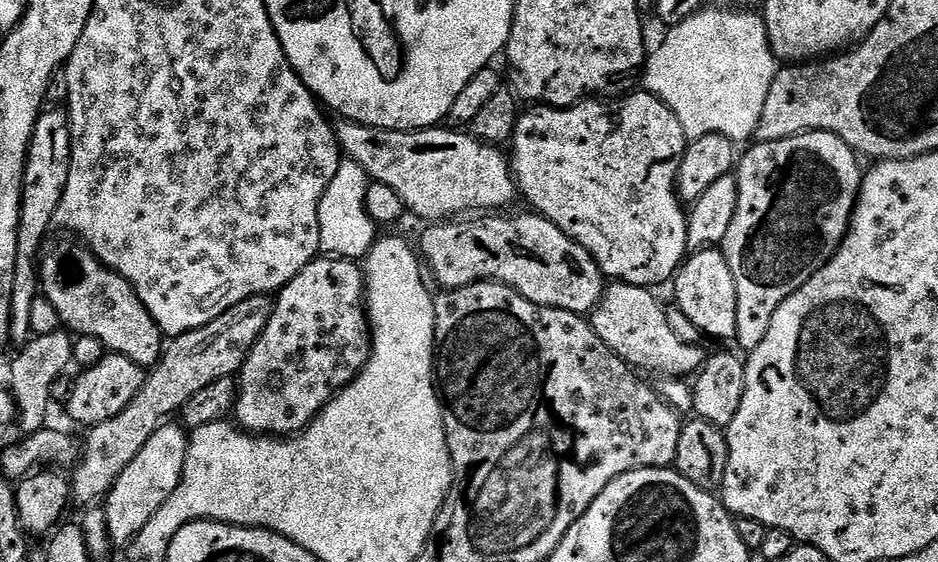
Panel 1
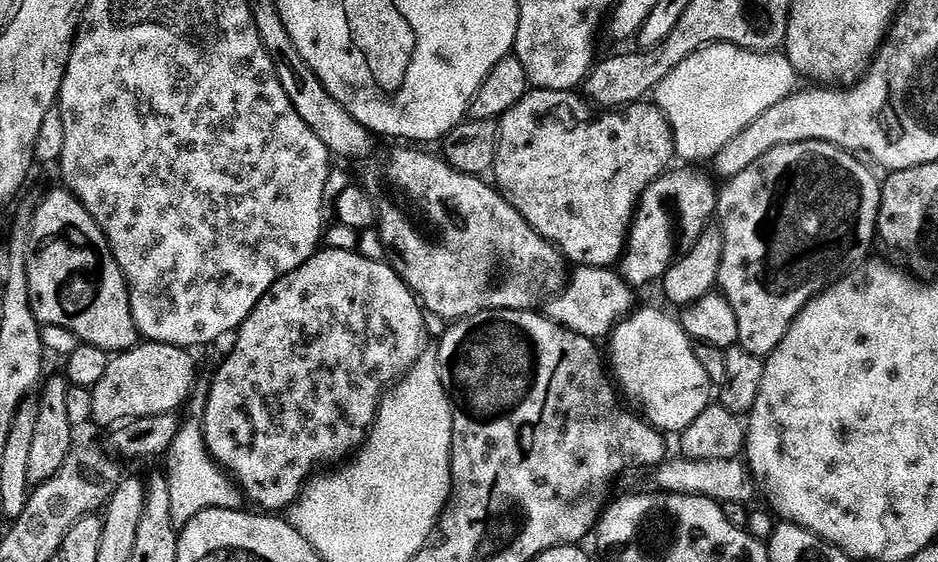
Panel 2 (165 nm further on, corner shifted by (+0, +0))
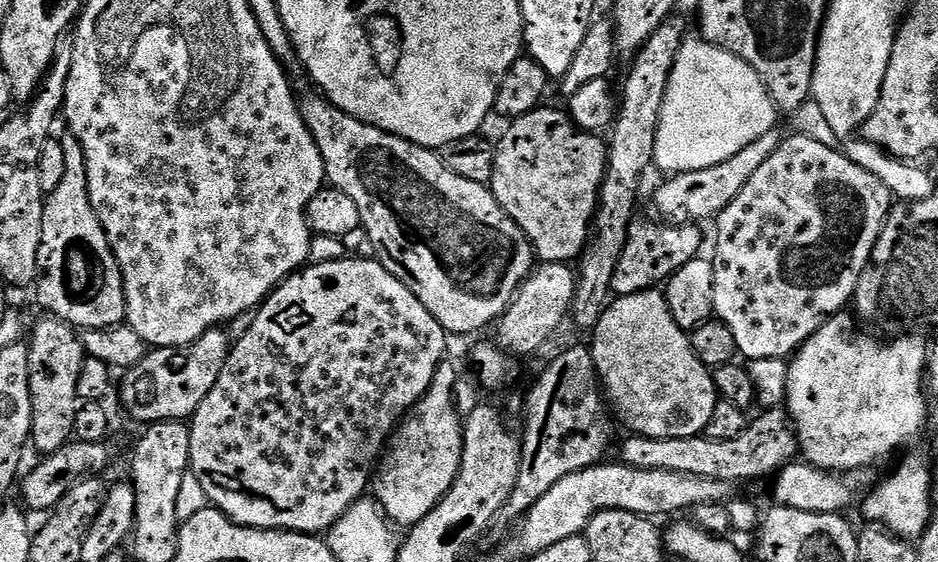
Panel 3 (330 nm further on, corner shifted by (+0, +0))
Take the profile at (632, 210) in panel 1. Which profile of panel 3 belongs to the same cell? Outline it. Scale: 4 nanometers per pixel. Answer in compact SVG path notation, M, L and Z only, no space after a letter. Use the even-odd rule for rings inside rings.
M541 106L535 108L530 114L525 116L515 117L511 121L512 124L504 132L504 137L498 140L496 144L496 165L494 166L494 174L492 175L491 190L494 198L502 206L502 210L506 210L508 217L516 223L516 225L528 237L528 241L532 243L535 255L541 261L551 262L554 264L562 264L565 262L572 262L583 253L589 239L590 233L594 228L594 221L596 218L596 210L600 202L600 187L604 181L604 174L608 170L608 144L605 143L599 135L579 131L572 122L572 117L568 115L567 111L556 108L548 108L549 106Z

